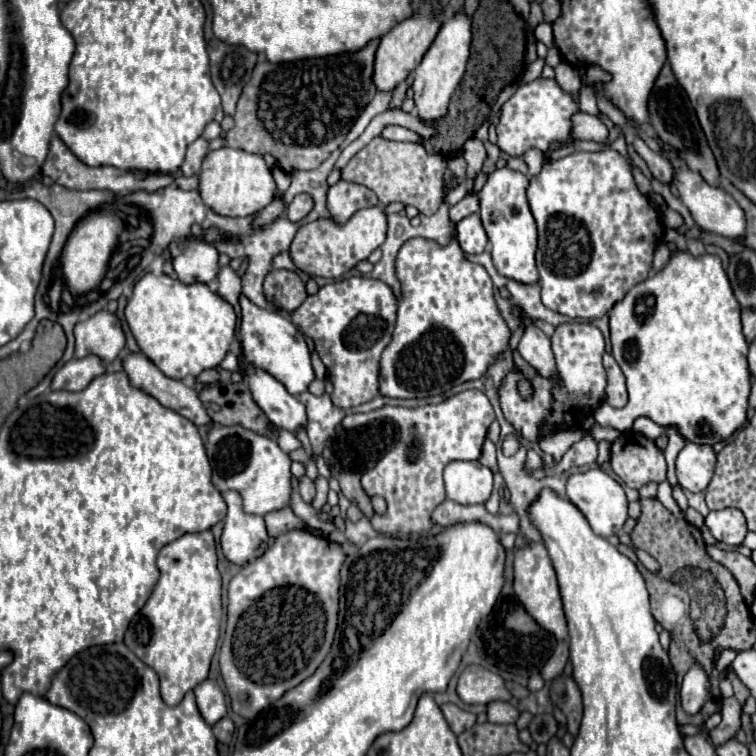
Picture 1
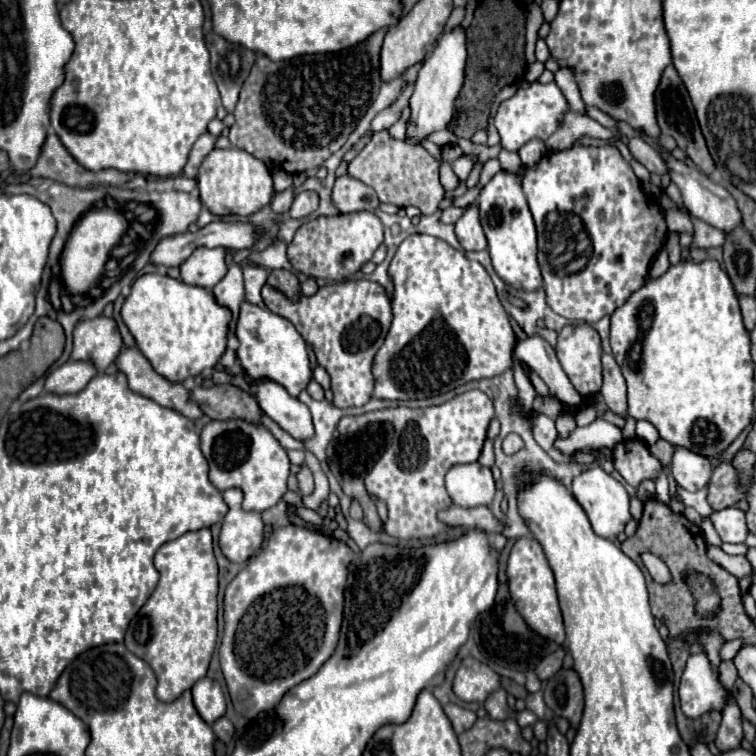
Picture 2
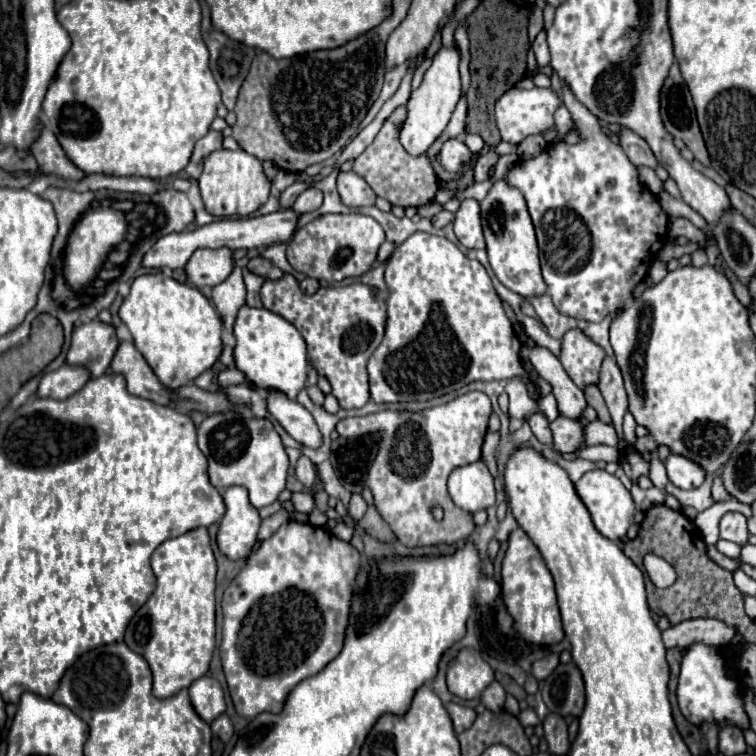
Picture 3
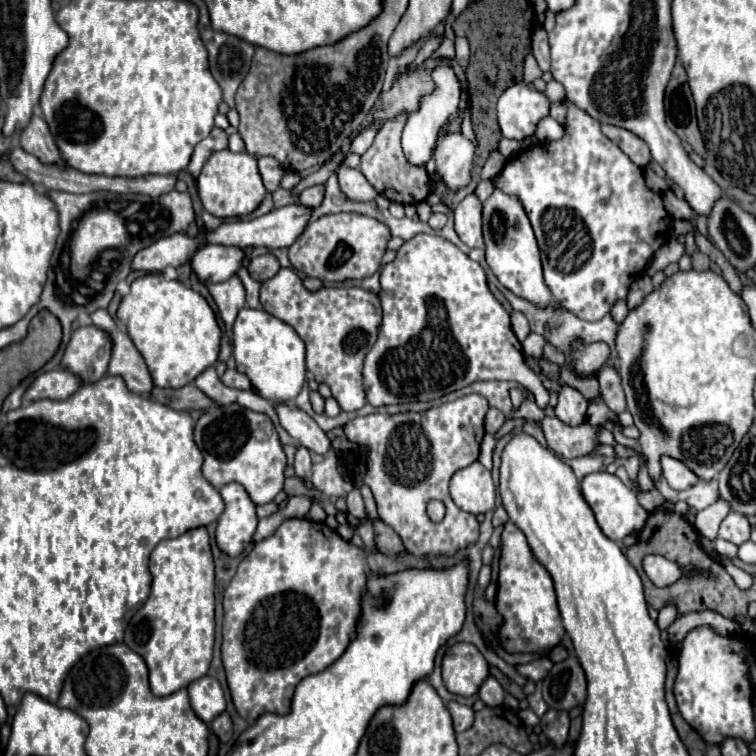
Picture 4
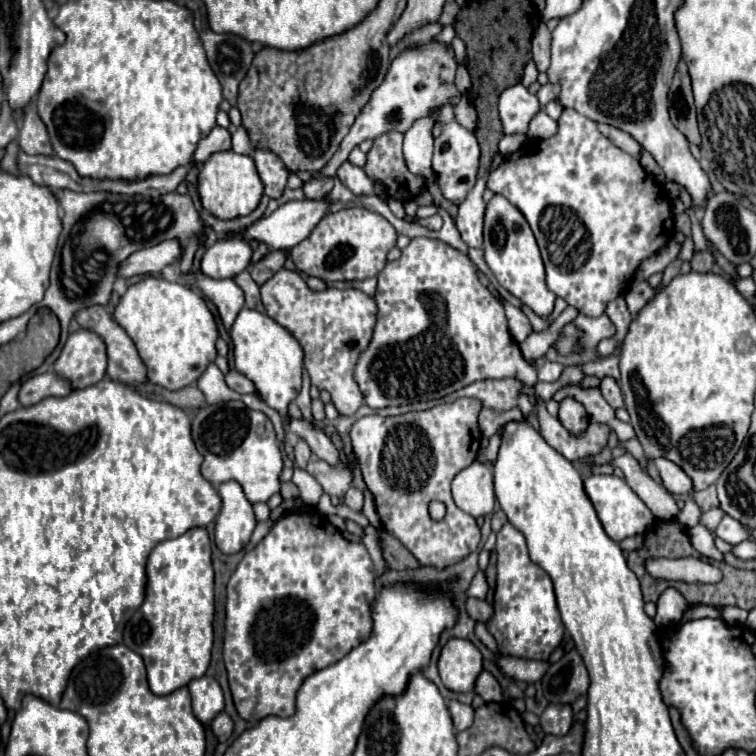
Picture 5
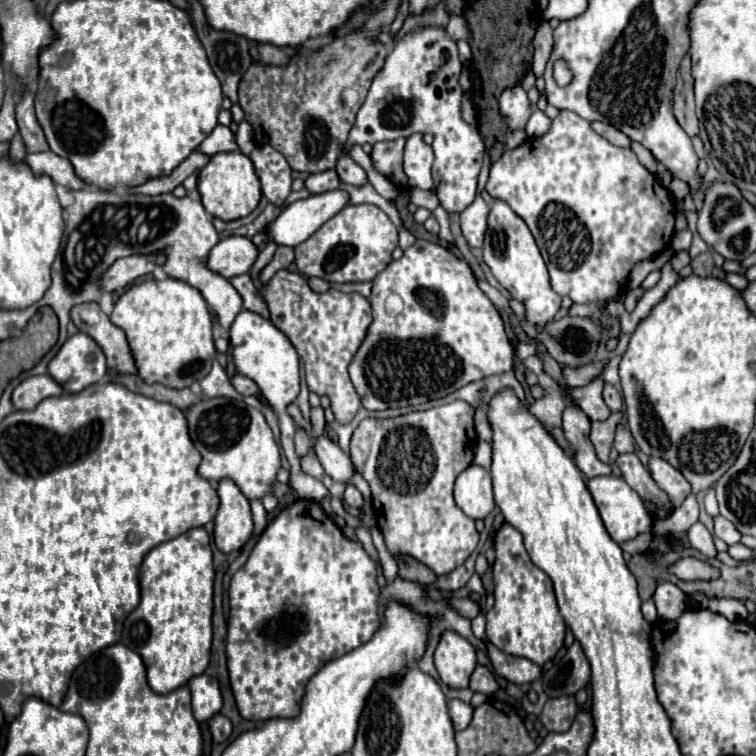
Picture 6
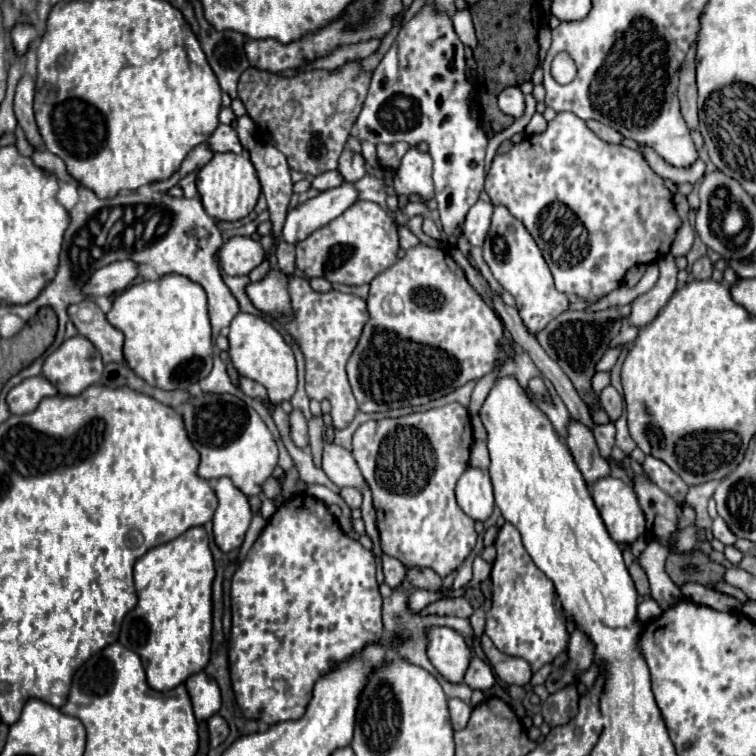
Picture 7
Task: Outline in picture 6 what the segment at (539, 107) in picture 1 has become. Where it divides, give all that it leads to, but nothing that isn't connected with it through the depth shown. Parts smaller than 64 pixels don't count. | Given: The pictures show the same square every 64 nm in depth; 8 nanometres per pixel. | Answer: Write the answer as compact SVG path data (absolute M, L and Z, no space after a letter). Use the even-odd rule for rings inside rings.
M522 86L506 88L500 94L500 112L508 118L510 130L518 130L518 128L526 126L526 122L532 114L532 108L530 108L528 96Z

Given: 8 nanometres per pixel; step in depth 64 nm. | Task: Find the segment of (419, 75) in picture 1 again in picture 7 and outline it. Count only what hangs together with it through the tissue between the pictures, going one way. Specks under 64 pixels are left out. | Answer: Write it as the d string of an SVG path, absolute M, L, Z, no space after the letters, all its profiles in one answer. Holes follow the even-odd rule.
M412 146L402 158L392 186L398 196L400 194L404 194L404 196L416 194L424 202L432 200L434 198L434 184L432 184L430 154L422 154L416 150L416 146Z

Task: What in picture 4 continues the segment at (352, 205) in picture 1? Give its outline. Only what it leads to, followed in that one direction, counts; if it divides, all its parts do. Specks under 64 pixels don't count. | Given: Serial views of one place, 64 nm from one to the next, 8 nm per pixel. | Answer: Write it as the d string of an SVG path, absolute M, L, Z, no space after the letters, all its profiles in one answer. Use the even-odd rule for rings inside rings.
M340 166L338 170L338 182L342 192L356 202L366 202L366 200L374 200L378 196L378 192L372 188L372 184L366 180L366 176L358 170L358 168L348 168L348 166Z

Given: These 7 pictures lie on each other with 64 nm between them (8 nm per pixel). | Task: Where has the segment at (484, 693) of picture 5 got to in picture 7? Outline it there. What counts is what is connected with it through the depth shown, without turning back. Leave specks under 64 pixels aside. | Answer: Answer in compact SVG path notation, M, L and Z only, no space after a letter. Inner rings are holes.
M476 654L470 658L470 666L464 674L464 684L468 684L472 690L488 690L494 684L494 674L492 668L480 660Z

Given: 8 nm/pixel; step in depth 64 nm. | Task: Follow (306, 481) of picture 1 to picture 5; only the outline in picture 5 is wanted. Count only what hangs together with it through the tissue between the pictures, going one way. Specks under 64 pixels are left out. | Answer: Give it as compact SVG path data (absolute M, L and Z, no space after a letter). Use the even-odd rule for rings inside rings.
M300 438L298 440L298 444L296 444L296 448L294 448L294 452L296 452L296 464L300 466L300 468L306 468L306 462L310 460L310 448L308 448L308 444Z

